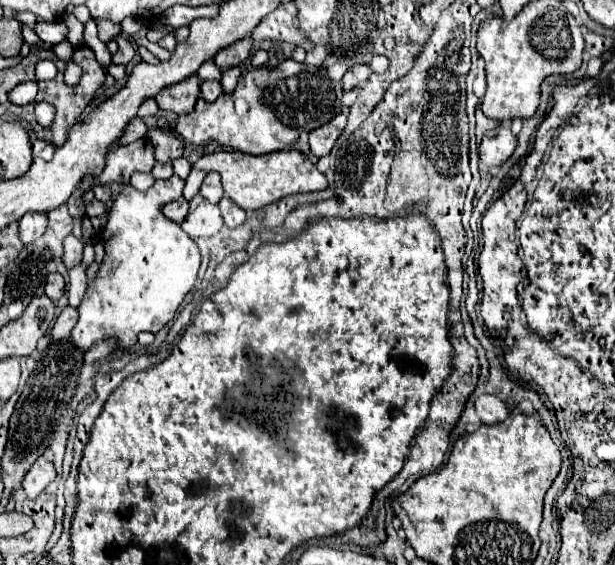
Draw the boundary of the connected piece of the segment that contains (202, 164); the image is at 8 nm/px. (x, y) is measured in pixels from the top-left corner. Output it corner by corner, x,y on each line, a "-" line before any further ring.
296,149
276,151
272,155
256,155
256,157
248,153
240,153
240,151
216,151
212,155
202,155
194,163
192,173
186,179
184,199
192,201
192,197
200,191
200,185
210,171
220,173
224,196
232,199
244,211
256,211
288,195
312,193
312,191
322,191
328,187
328,179
316,169
316,165
304,153

